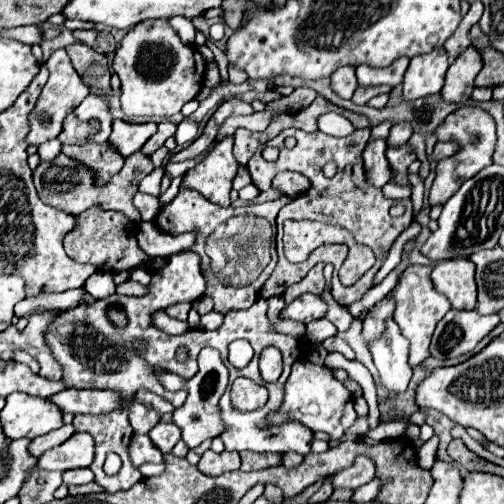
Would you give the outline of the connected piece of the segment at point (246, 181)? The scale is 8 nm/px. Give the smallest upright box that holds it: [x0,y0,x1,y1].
[232,166,252,191]

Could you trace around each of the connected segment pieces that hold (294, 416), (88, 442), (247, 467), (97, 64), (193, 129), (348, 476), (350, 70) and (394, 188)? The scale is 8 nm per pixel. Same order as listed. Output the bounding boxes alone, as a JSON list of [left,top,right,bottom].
[[266,360,356,440],[40,432,94,470],[239,450,280,472],[66,42,110,88],[174,120,198,146],[332,456,376,488],[332,66,358,98],[382,182,411,200]]

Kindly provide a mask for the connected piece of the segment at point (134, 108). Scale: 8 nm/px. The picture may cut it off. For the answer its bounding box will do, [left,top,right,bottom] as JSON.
[112,20,206,116]

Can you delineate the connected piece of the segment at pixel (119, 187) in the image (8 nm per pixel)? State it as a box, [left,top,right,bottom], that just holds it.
[34,150,154,224]

